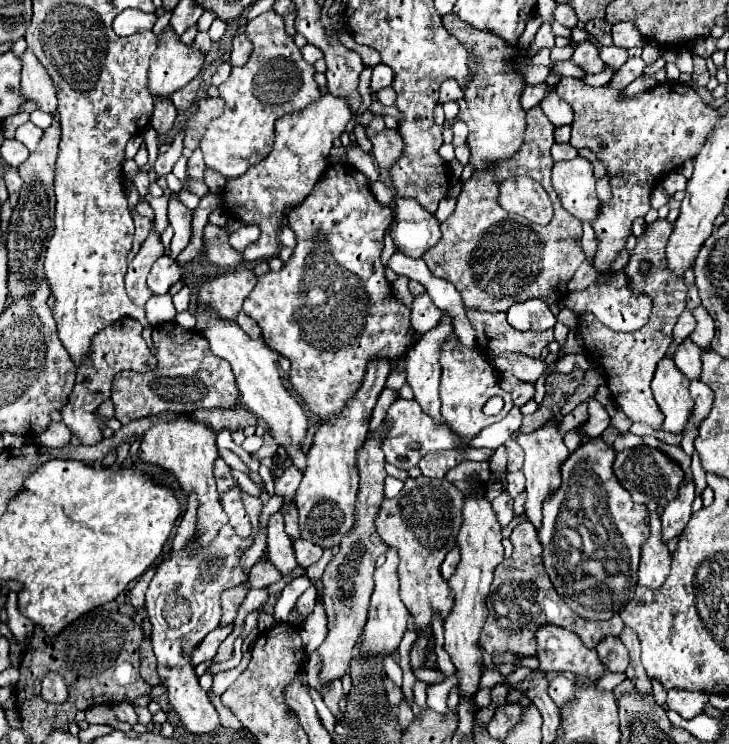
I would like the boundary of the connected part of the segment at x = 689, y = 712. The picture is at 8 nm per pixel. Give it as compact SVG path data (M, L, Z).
M669 690L667 692L669 708L679 712L685 720L695 718L697 714L703 714L705 702L709 702L709 696L705 692L687 692L687 690Z

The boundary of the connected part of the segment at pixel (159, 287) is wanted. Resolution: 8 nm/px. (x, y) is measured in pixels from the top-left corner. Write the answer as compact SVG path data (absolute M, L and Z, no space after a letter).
M161 256L151 268L147 276L147 284L155 294L165 294L175 282L179 282L179 278L181 278L181 270L175 264L175 260L171 260L169 256Z

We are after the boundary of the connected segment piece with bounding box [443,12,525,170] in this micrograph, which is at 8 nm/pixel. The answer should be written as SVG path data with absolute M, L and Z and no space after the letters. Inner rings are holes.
M453 12L443 16L443 26L449 34L453 34L457 40L461 40L461 44L469 48L473 60L479 60L469 84L465 84L463 88L467 110L459 112L457 118L469 126L469 166L473 166L473 170L493 168L493 164L503 164L503 160L509 160L509 156L513 156L521 148L525 136L525 110L519 104L525 82L519 74L515 74L513 68L513 56L517 56L517 50L489 32L467 26Z

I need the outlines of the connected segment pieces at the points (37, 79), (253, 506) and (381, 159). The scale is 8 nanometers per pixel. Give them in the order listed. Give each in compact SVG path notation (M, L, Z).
M27 50L21 58L23 62L23 80L21 80L21 96L25 100L35 102L37 110L41 112L55 112L57 110L57 96L53 82L45 68L37 62L37 58Z
M243 492L243 502L245 502L245 510L249 514L249 518L253 518L251 522L257 524L259 522L259 514L261 514L261 508L263 508L263 502L259 498L253 498L249 494Z
M385 130L383 134L373 136L371 142L373 142L371 154L373 154L377 166L381 166L385 172L389 172L389 168L401 158L401 152L403 152L401 136L395 130Z

